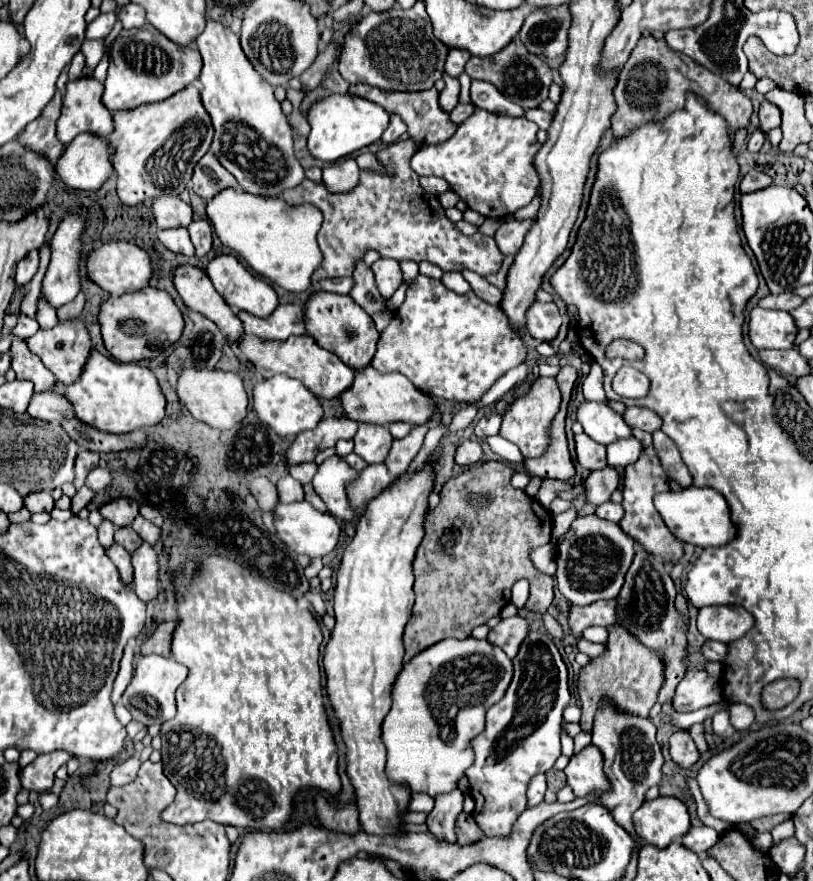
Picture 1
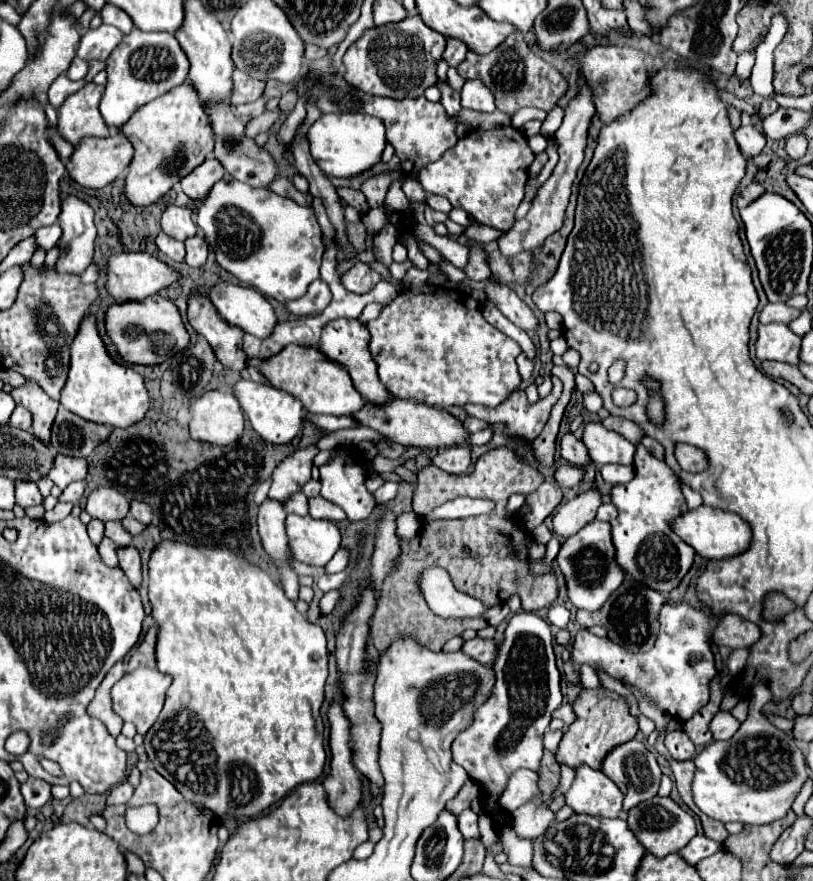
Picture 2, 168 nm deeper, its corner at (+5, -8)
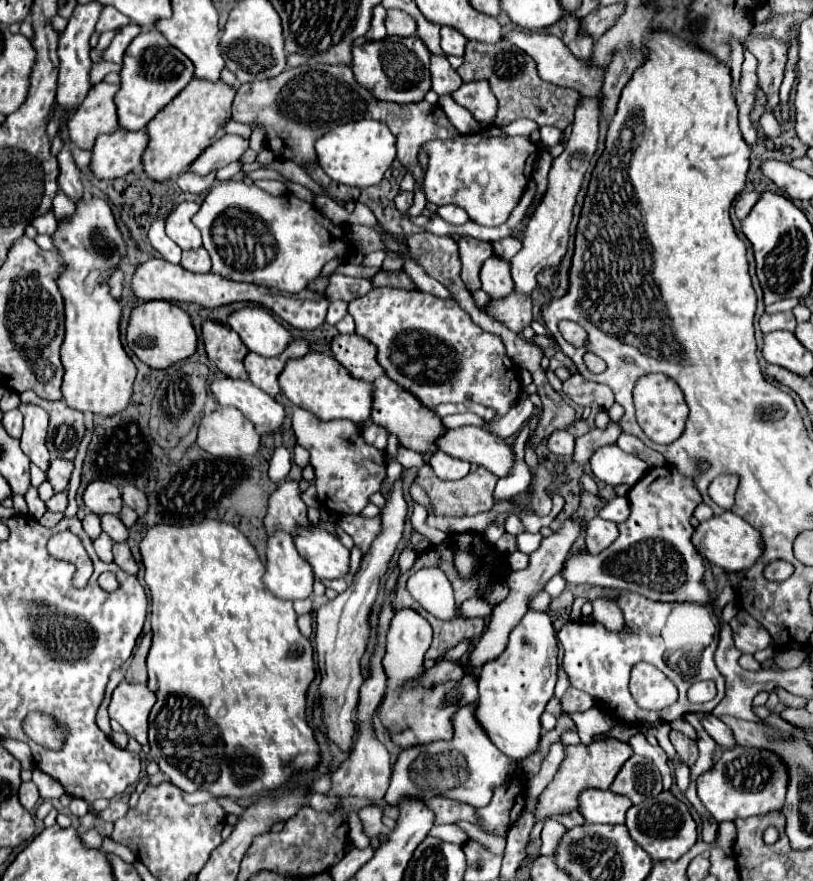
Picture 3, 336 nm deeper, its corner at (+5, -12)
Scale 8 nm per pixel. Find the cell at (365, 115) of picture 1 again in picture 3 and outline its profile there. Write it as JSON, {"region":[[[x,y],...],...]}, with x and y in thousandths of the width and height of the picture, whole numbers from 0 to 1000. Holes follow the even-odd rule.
{"region":[[[440,136],[413,143],[401,154],[389,159],[389,177],[394,191],[411,204],[426,211],[450,213],[470,204],[472,195],[487,179],[485,154],[480,145],[465,136]]]}

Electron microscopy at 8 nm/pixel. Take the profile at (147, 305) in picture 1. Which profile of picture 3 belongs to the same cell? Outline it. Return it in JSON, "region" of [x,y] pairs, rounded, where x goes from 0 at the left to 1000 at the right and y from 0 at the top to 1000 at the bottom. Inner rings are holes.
{"region":[[[204,341],[172,343],[170,347],[165,347],[157,363],[155,386],[160,397],[170,404],[170,409],[182,413],[185,418],[207,418],[241,400],[241,377],[234,359],[224,350]]]}

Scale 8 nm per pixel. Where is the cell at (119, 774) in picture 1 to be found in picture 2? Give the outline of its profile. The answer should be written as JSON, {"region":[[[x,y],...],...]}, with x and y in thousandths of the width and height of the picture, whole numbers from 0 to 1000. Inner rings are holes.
{"region":[[[153,885],[153,888],[148,888],[138,899],[135,899],[135,904],[133,904],[133,915],[145,915],[145,913],[155,913],[157,908],[160,908],[160,904],[162,904],[162,899],[165,899],[165,894]]]}

